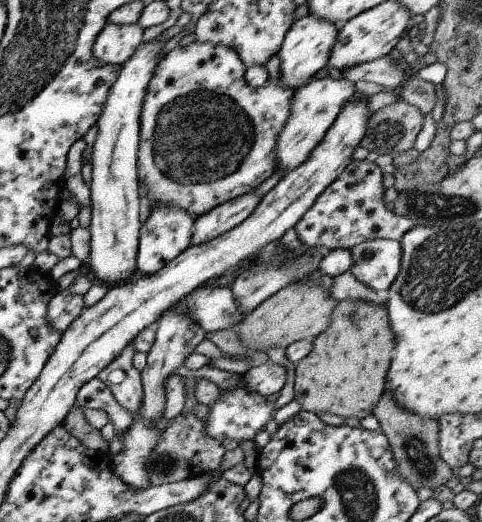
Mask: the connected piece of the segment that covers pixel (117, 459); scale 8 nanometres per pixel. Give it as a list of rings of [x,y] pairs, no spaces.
[[[167,311],[158,319],[157,331],[153,345],[147,354],[147,363],[143,371],[141,371],[141,383],[143,386],[143,403],[141,409],[134,415],[130,427],[123,435],[123,450],[121,453],[112,456],[113,473],[127,483],[133,489],[147,489],[151,487],[149,475],[147,475],[147,459],[149,453],[153,451],[153,447],[159,443],[161,435],[155,423],[163,417],[165,413],[165,381],[175,374],[175,371],[184,365],[185,359],[189,357],[195,347],[205,339],[205,331],[187,315],[177,313],[177,311]]]

